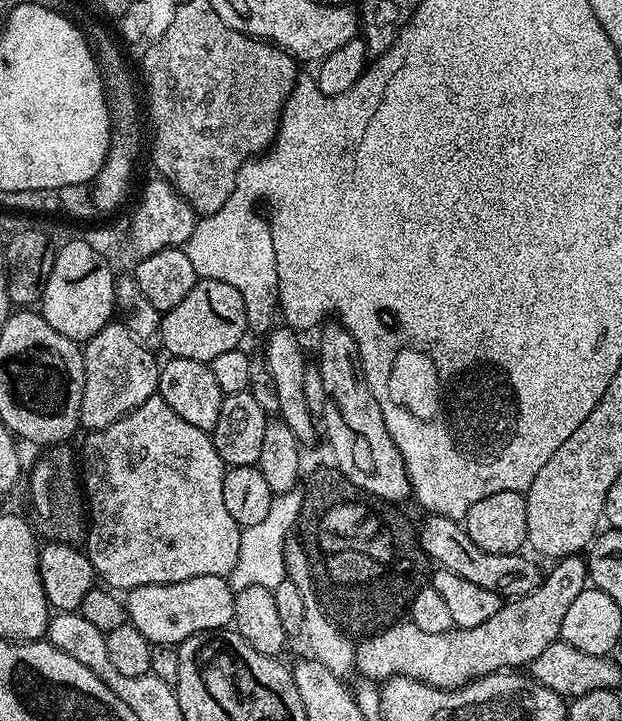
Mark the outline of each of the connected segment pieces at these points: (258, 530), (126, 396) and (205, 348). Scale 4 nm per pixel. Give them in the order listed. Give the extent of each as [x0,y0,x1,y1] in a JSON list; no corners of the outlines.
[[228,487,304,591],[80,322,161,430],[160,279,248,364]]

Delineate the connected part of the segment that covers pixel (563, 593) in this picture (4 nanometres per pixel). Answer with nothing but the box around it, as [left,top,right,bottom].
[356,555,589,688]

